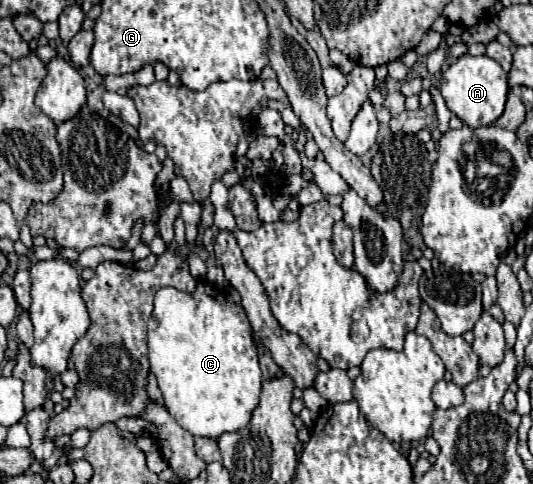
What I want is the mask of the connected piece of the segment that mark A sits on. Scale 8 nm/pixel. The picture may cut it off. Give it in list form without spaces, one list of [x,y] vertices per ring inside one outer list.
[[[463,55],[443,71],[439,91],[441,91],[449,111],[455,113],[467,127],[471,127],[471,129],[489,127],[501,117],[501,113],[505,109],[505,101],[507,101],[507,93],[509,93],[507,73],[501,69],[501,65],[497,61],[489,59],[487,55],[481,55],[481,57]]]

